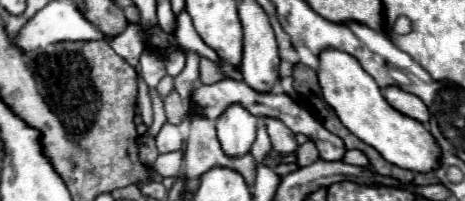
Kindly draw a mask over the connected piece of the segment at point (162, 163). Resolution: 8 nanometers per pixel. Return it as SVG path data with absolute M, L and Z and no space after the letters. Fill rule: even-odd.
M170 152L170 154L162 154L156 162L154 162L154 170L162 176L176 176L182 164L182 152Z

